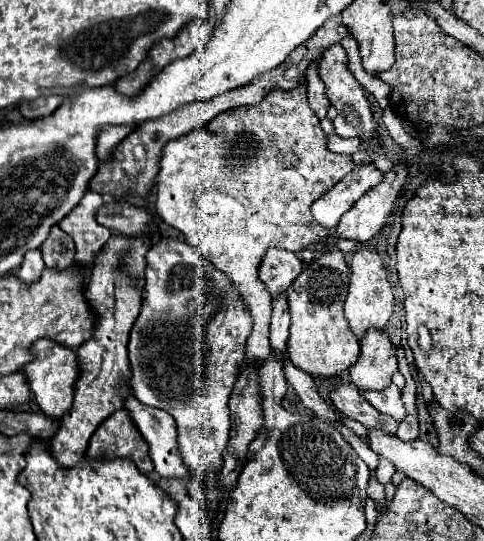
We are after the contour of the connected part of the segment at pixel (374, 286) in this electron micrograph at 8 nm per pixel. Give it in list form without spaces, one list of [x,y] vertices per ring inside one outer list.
[[[362,245],[350,263],[350,287],[348,287],[348,297],[344,301],[344,311],[350,323],[350,329],[354,331],[354,335],[358,339],[364,337],[368,327],[378,327],[384,329],[384,325],[388,323],[390,315],[392,315],[392,307],[394,307],[394,295],[388,283],[388,275],[386,275],[386,267],[380,259],[380,255],[368,247]]]

